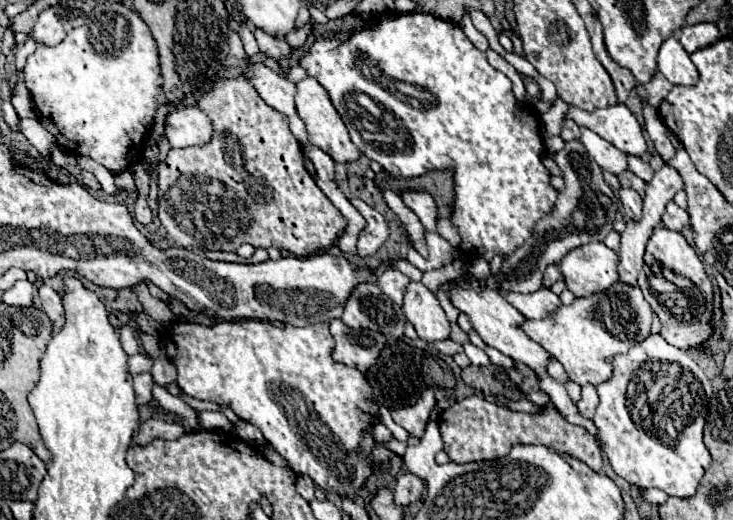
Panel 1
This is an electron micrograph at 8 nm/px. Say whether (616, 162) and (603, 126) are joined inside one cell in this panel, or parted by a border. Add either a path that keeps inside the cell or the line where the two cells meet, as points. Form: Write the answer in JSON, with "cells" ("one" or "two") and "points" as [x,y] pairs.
{"cells":"two","points":[[580,127],[585,126],[589,128],[592,132],[598,134],[600,138],[611,142],[618,150],[625,152],[627,155]]}

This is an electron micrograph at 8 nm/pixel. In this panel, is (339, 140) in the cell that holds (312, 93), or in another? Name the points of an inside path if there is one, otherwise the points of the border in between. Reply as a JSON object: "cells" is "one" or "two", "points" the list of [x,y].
{"cells":"one","points":[[319,119]]}

